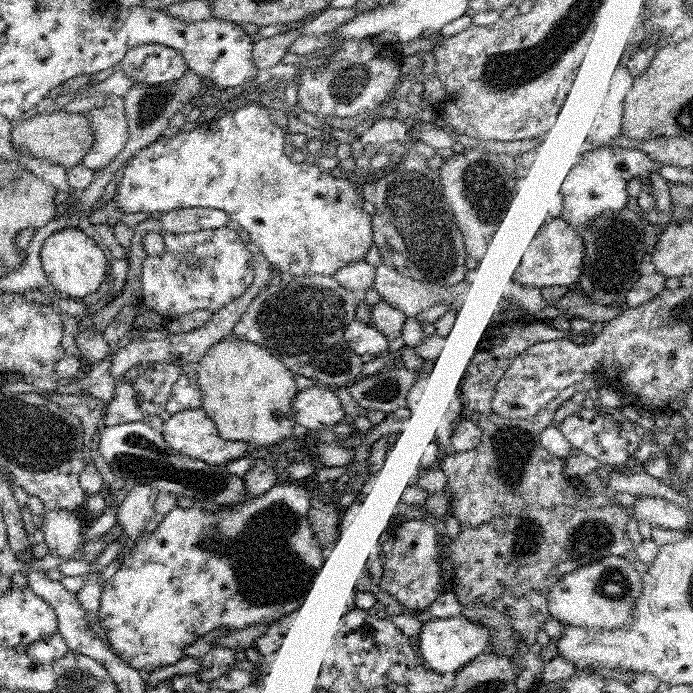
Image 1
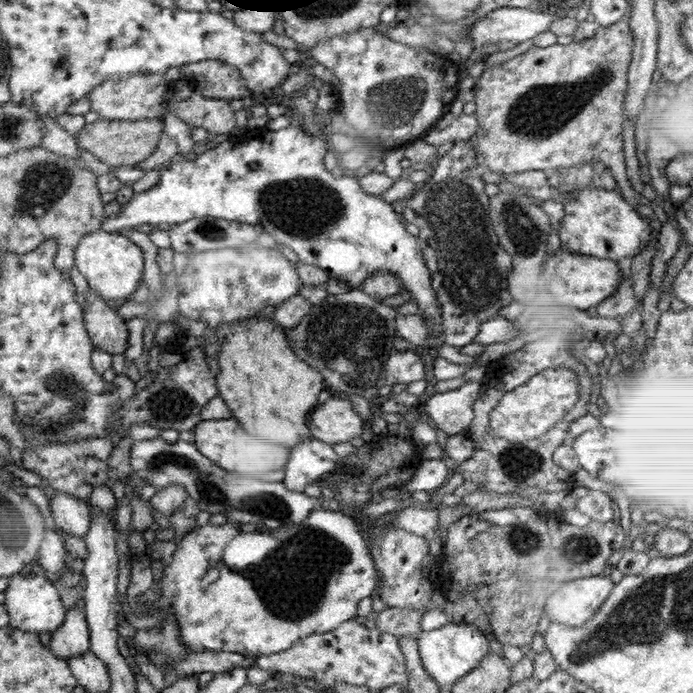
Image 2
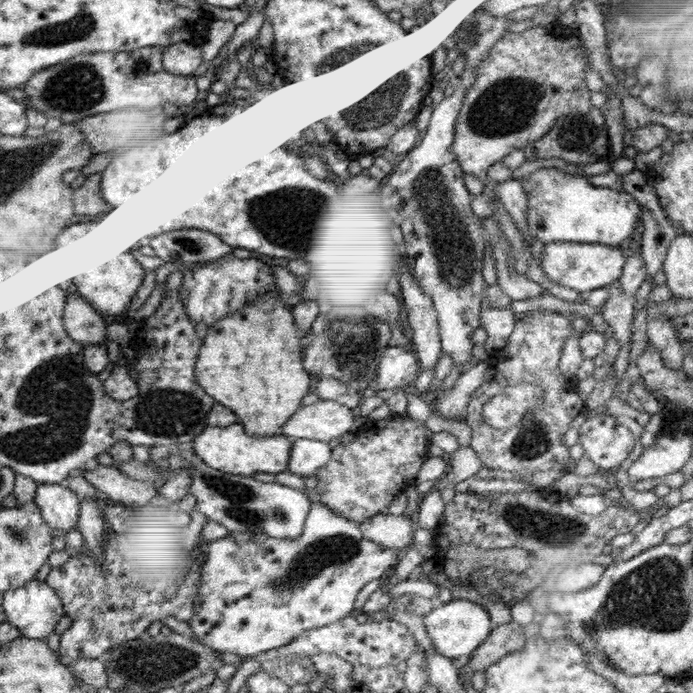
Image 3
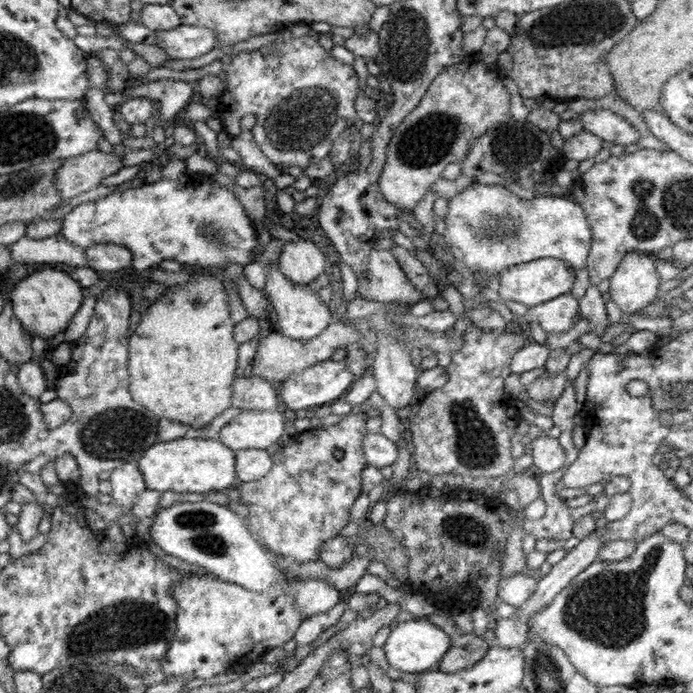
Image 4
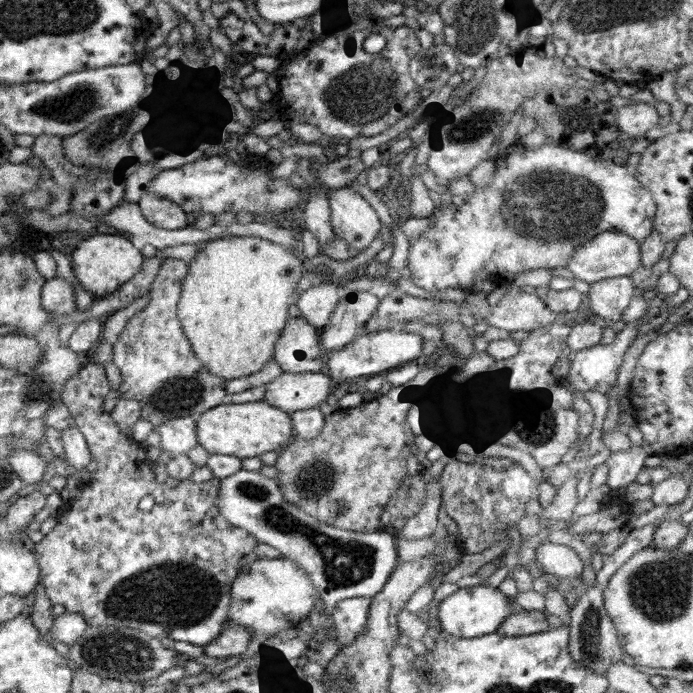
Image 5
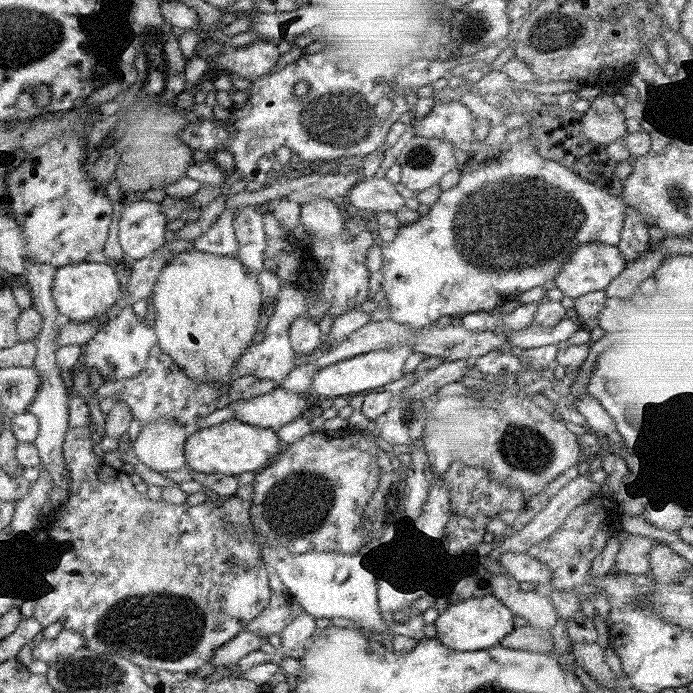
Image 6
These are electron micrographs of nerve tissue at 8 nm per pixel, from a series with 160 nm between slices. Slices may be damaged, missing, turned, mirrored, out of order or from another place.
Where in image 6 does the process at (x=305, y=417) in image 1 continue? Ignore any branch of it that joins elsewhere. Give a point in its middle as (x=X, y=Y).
(x=275, y=410)

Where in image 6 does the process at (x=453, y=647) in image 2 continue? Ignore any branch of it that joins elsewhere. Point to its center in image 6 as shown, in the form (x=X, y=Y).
(x=475, y=624)

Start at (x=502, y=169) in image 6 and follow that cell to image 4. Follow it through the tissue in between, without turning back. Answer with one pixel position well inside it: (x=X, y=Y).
(x=489, y=229)

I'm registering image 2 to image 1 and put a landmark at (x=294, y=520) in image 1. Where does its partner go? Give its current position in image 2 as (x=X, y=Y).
(x=318, y=539)

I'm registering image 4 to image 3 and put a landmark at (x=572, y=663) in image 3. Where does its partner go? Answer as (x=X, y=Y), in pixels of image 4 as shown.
(x=522, y=681)

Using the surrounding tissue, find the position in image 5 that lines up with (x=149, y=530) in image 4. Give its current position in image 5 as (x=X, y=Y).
(x=200, y=496)

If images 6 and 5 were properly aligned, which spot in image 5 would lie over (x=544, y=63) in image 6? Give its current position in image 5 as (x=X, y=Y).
(x=572, y=48)

